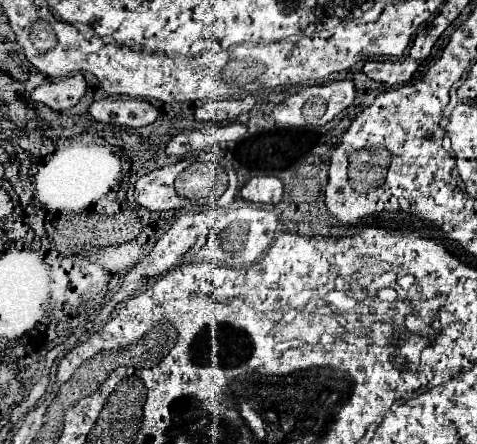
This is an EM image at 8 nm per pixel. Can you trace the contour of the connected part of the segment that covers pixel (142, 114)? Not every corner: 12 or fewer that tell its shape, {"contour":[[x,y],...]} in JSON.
{"contour":[[102,99],[88,111],[96,121],[144,127],[158,109],[142,99]]}

